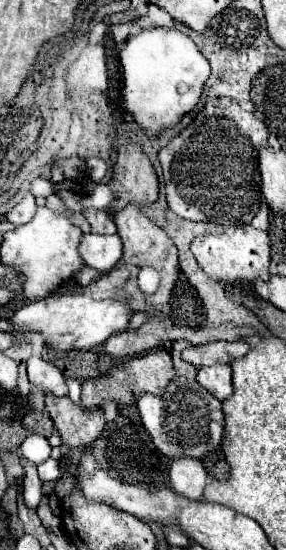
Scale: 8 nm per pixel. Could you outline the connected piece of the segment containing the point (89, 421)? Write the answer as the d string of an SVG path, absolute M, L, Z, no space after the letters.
M52 397L46 399L46 411L54 421L62 443L68 449L78 445L90 445L104 429L104 413L100 409L88 411L70 401L70 397L60 397L54 401Z

